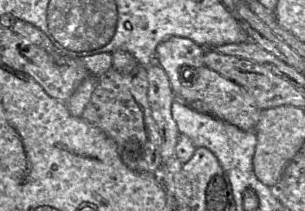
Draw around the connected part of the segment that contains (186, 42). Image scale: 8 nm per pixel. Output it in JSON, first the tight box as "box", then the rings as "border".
{"box":[156,37,206,96],"border":[[[170,37],[156,48],[156,62],[168,75],[171,87],[176,96],[181,89],[181,68],[188,66],[201,68],[205,66],[206,48],[184,37]]]}

